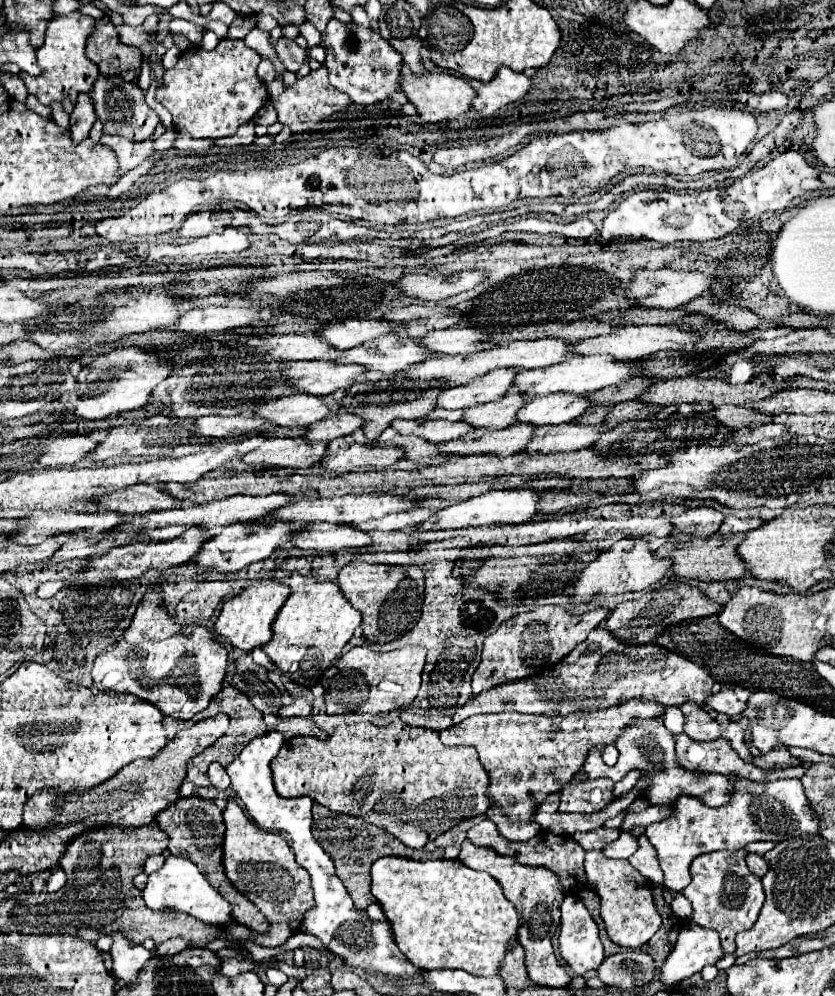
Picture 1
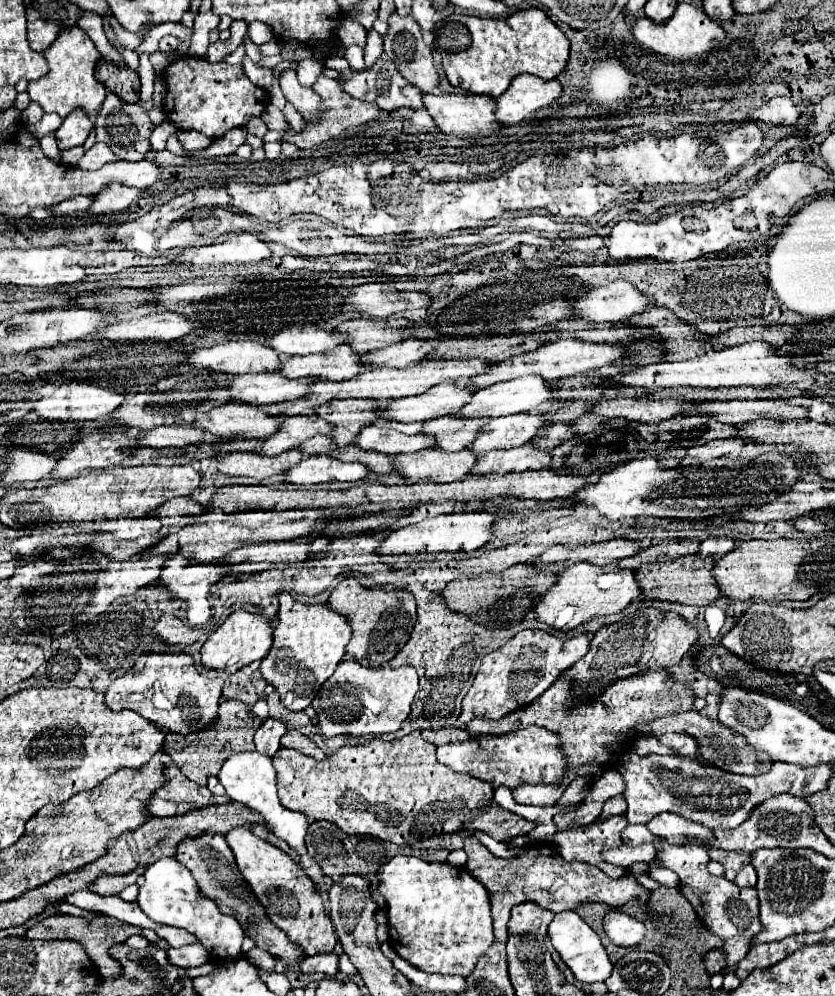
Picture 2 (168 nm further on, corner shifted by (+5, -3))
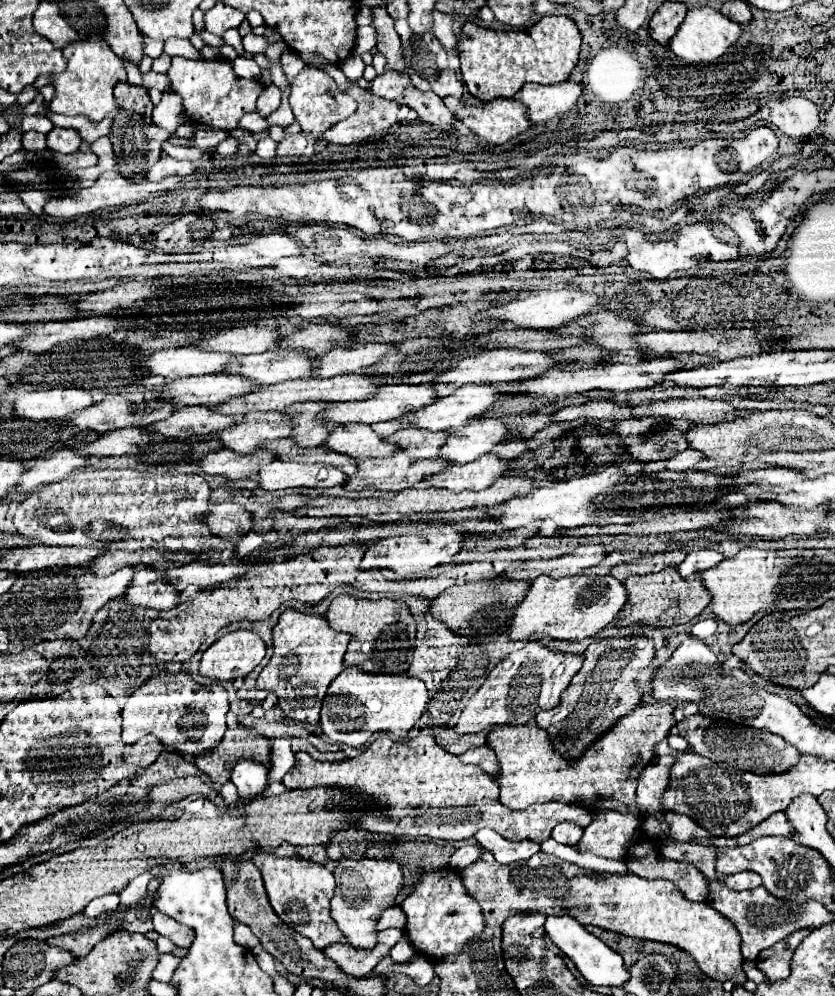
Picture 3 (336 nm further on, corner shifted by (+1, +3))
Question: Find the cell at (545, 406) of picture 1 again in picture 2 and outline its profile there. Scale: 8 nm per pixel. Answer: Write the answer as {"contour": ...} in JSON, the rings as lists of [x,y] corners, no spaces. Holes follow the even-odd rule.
{"contour":[[[514,413],[508,417],[490,419],[484,429],[480,429],[472,449],[480,455],[492,449],[510,449],[526,445],[536,433],[546,425],[544,415],[536,413]]]}

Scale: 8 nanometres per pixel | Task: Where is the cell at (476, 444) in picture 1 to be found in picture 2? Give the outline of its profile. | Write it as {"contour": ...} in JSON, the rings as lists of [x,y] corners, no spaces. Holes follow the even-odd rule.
{"contour":[[[422,449],[416,453],[406,453],[396,457],[398,473],[406,477],[408,483],[432,479],[440,483],[450,483],[464,479],[472,473],[478,457],[472,449],[462,449],[456,453],[444,453],[444,449]]]}

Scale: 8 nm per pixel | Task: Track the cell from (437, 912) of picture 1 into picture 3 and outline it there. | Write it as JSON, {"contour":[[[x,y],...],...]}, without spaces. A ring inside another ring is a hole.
{"contour":[[[450,867],[424,873],[400,907],[408,917],[404,933],[410,937],[412,945],[430,959],[442,959],[446,955],[460,953],[462,947],[484,929],[484,915],[480,913],[480,905],[464,889],[460,873]]]}

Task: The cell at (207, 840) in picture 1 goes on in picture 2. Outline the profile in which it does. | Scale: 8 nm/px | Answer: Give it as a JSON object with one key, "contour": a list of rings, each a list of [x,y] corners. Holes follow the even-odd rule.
{"contour":[[[208,833],[208,837],[188,837],[188,841],[180,841],[178,851],[176,851],[176,859],[190,869],[190,873],[194,875],[200,891],[210,897],[214,903],[218,903],[220,911],[226,915],[232,915],[246,931],[246,935],[256,943],[256,947],[268,951],[270,955],[282,957],[286,961],[286,965],[294,965],[304,957],[304,951],[300,947],[296,947],[286,935],[284,931],[280,931],[266,915],[264,907],[256,901],[252,889],[248,887],[248,883],[242,879],[232,849],[228,847],[228,843],[224,841],[224,835],[216,835],[216,833]]]}

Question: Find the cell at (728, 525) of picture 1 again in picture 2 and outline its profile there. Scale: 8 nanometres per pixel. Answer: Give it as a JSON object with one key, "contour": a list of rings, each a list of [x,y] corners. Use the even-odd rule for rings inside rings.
{"contour":[[[708,537],[706,541],[702,541],[702,543],[700,543],[698,555],[706,557],[706,555],[716,553],[716,557],[720,557],[720,555],[724,555],[726,551],[734,549],[736,545],[738,545],[738,541],[736,541],[736,539],[732,539],[732,537]]]}

